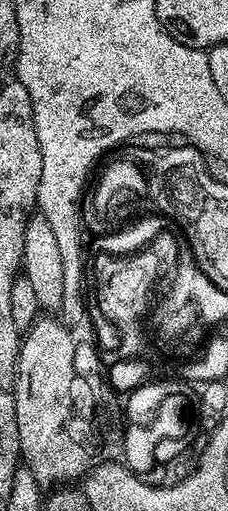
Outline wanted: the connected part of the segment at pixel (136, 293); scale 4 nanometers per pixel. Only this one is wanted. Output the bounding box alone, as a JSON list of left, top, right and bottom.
[92,261,162,364]

